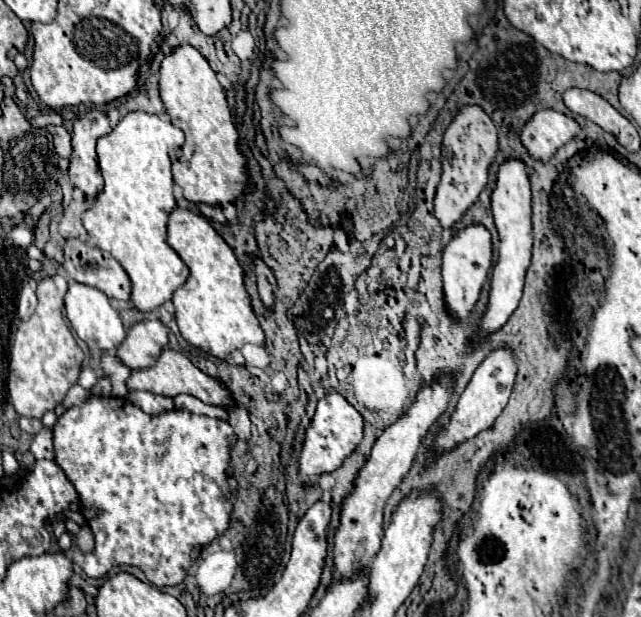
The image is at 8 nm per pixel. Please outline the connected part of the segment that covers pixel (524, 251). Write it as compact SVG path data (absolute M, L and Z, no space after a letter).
M507 159L505 163L499 165L497 171L497 183L491 195L491 207L493 207L493 217L495 217L495 227L499 231L499 261L493 267L493 277L491 277L491 291L489 291L489 303L487 311L483 313L475 339L469 339L469 345L475 347L479 343L487 343L493 333L497 333L509 317L515 313L521 295L523 295L523 279L525 271L531 265L531 249L533 249L533 239L531 239L531 185L529 185L529 175L527 167L521 159Z

